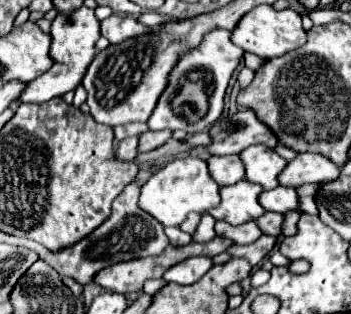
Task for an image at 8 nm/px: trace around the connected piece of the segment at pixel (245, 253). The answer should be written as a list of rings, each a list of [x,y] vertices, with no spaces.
[[[261,235],[257,241],[253,241],[253,243],[249,243],[249,245],[231,245],[229,249],[227,249],[227,253],[231,255],[231,257],[243,257],[243,259],[247,259],[253,267],[257,267],[267,255],[269,255],[269,251],[273,249],[273,245],[275,245],[275,237],[271,237],[271,235]]]

